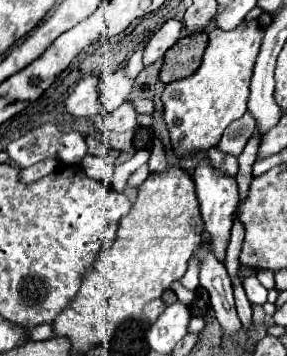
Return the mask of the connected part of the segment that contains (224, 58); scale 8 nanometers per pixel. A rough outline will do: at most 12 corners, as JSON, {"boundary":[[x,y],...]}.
{"boundary":[[265,29],[209,33],[201,67],[161,95],[177,155],[247,111]]}

